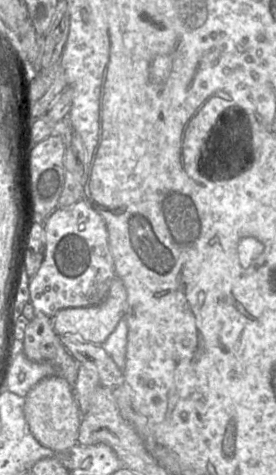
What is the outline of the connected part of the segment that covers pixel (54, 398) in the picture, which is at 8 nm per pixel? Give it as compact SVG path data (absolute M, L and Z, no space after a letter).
M60 376L41 379L25 396L24 415L36 441L55 453L62 453L78 444L78 433L82 420L72 387Z

